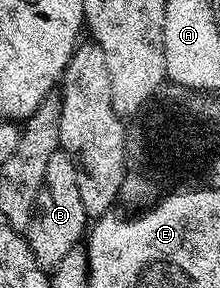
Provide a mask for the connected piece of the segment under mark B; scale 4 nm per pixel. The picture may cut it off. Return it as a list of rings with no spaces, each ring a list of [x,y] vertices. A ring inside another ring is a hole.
[[[67,152],[52,154],[44,170],[44,182],[40,186],[38,200],[34,204],[34,217],[24,235],[30,241],[30,249],[40,267],[53,270],[68,250],[79,247],[88,232],[88,217],[84,202],[80,199],[78,165]],[[87,223],[87,224],[86,224]]]

